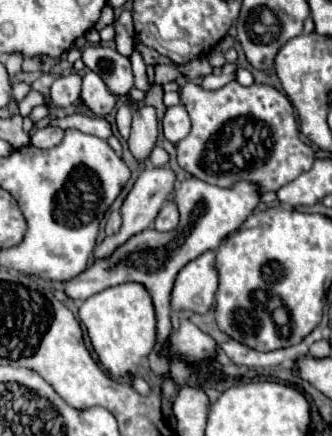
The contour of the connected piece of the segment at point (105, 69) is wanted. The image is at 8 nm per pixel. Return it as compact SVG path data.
M89 46L83 50L81 60L91 72L101 74L103 82L117 98L127 96L133 88L133 72L129 58L121 56L115 48L109 46Z

